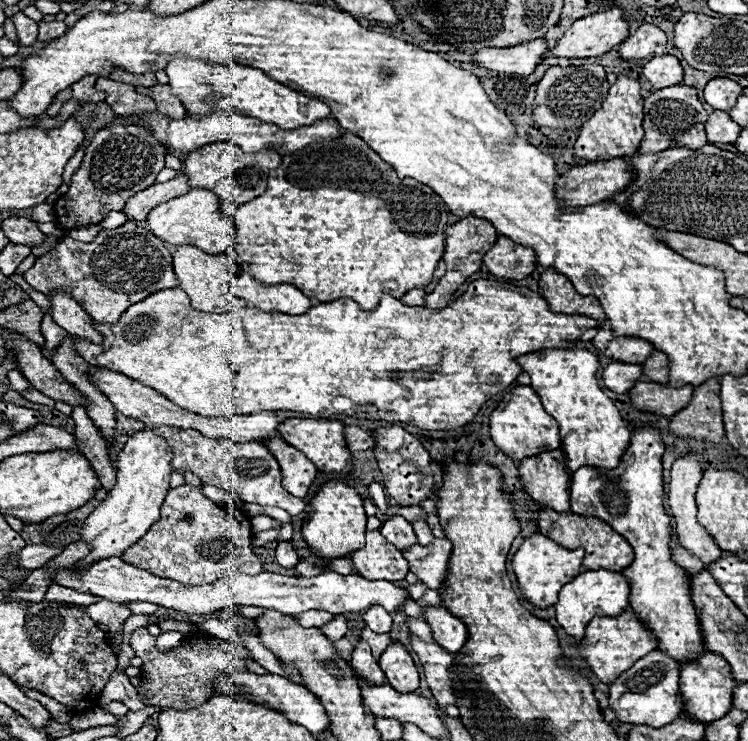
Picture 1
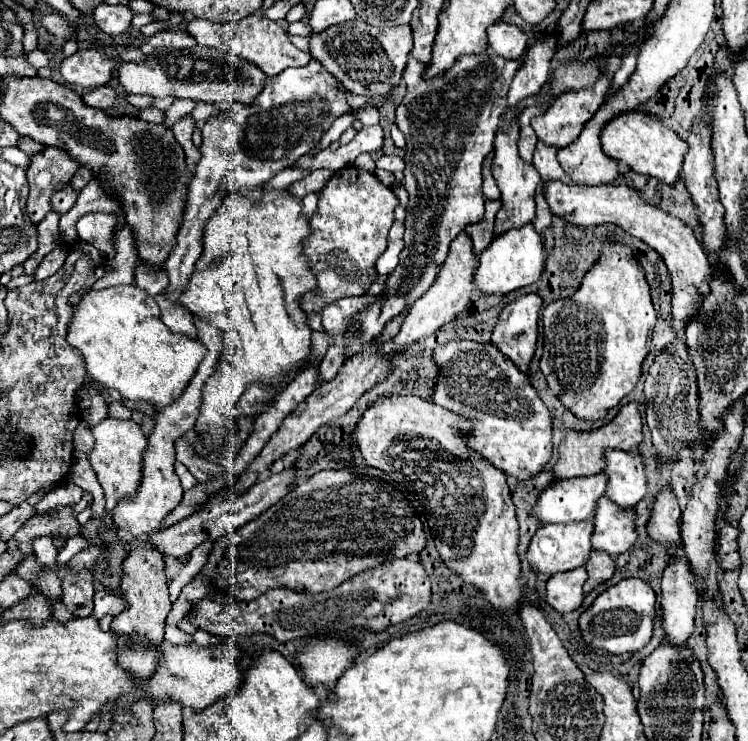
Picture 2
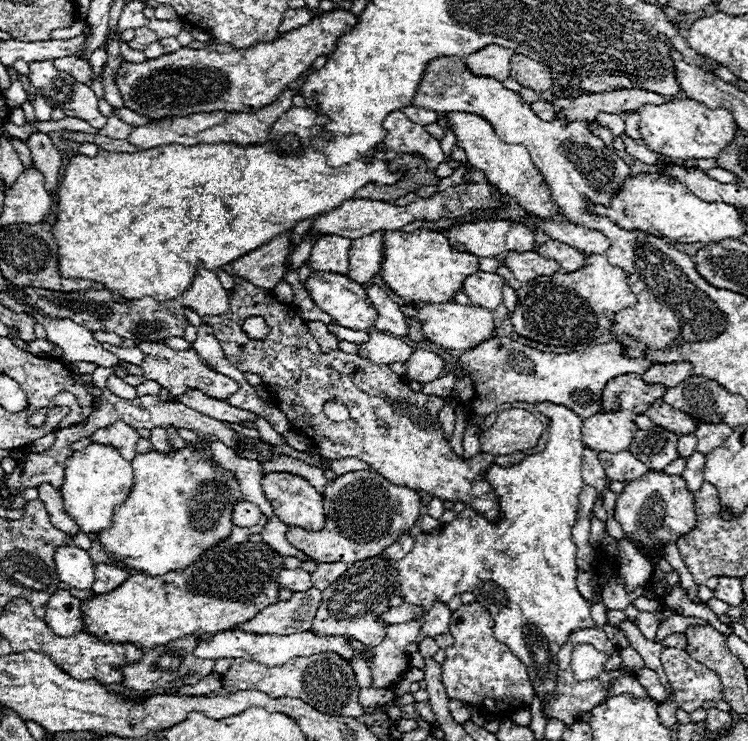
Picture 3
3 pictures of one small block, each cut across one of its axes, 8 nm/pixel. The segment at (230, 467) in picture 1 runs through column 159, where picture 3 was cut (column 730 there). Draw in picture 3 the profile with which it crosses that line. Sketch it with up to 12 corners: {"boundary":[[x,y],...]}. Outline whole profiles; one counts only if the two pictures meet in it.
{"boundary":[[700,424],[696,450],[708,454],[732,434],[728,424]]}

